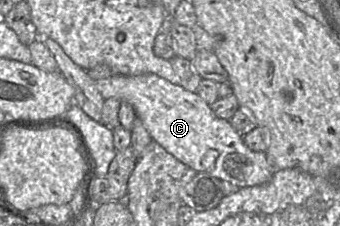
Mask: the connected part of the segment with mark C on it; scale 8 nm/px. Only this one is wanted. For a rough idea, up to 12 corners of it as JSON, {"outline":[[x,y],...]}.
{"outline":[[156,74],[96,81],[132,105],[152,140],[239,188],[268,182],[197,93]]}

